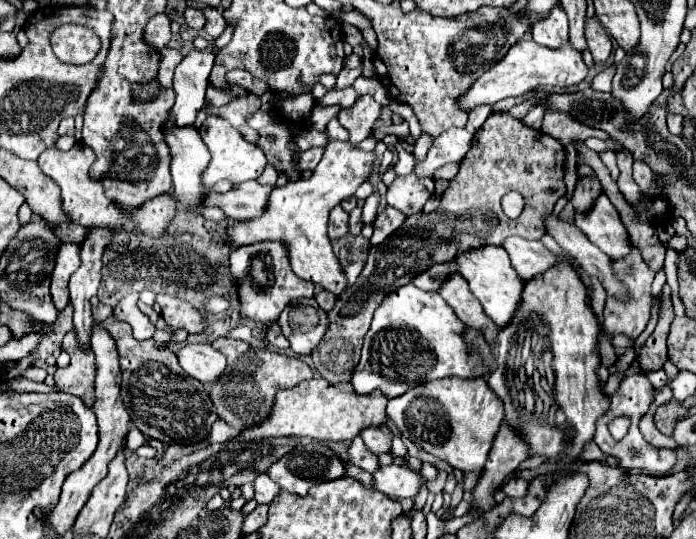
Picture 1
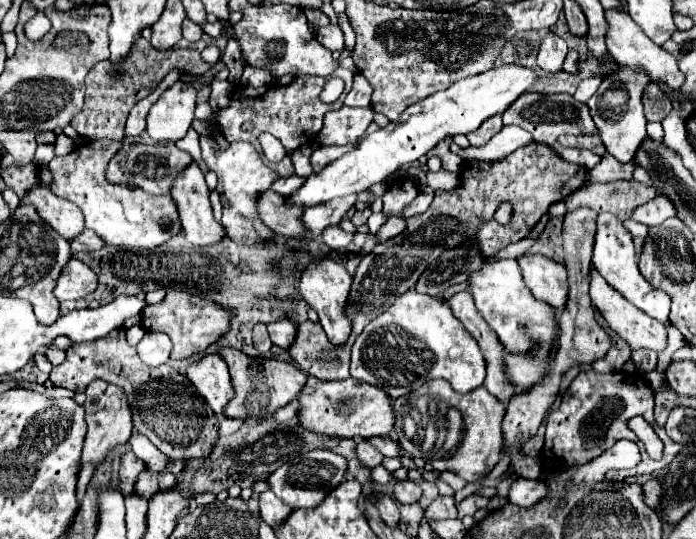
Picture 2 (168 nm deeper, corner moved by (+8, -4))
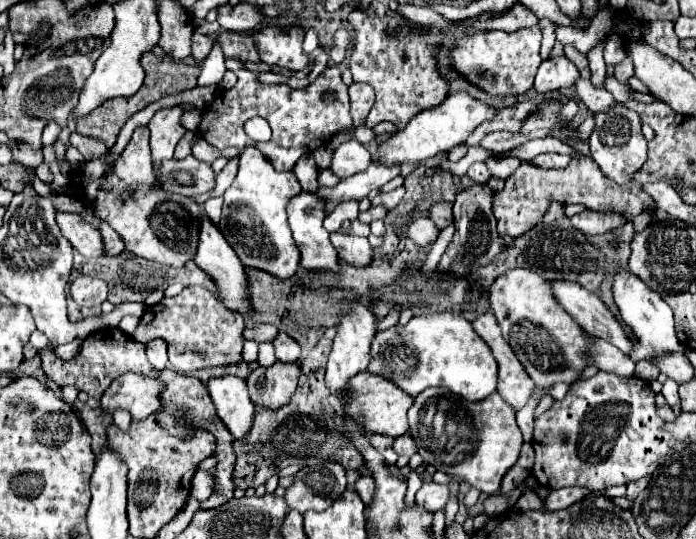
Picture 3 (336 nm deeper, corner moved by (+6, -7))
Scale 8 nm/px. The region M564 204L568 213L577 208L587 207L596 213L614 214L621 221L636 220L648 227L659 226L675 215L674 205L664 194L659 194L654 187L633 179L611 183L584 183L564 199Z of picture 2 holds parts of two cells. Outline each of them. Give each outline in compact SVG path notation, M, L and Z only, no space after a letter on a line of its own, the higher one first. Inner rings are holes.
M620 180L611 183L584 183L564 199L568 213L587 207L596 213L608 212L618 220L630 219L633 210L650 202L657 190L636 180Z
M657 193L657 196L647 204L637 206L630 220L636 220L640 224L651 227L663 224L665 220L674 215L675 208L672 202L664 194Z

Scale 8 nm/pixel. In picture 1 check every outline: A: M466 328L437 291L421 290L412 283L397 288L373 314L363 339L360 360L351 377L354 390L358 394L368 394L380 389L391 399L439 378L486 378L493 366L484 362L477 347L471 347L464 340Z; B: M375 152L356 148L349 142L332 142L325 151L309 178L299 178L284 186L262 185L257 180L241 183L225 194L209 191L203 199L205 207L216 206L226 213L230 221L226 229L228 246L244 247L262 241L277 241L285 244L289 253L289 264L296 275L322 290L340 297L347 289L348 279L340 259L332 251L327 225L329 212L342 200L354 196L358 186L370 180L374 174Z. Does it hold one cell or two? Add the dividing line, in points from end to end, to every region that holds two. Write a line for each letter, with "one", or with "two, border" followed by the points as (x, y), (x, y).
A: one
B: two, border (273, 187), (267, 196), (267, 203), (263, 212), (251, 219), (236, 220), (230, 224)

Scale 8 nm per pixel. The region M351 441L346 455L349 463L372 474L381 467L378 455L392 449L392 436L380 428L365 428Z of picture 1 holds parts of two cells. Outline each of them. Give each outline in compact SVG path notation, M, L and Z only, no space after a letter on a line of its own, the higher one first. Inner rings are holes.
M365 428L359 433L359 436L366 443L369 451L374 454L389 453L392 449L392 436L386 434L380 428Z
M359 435L355 436L351 441L346 455L349 463L362 468L364 471L375 474L377 469L381 467L378 455L369 451L366 443Z

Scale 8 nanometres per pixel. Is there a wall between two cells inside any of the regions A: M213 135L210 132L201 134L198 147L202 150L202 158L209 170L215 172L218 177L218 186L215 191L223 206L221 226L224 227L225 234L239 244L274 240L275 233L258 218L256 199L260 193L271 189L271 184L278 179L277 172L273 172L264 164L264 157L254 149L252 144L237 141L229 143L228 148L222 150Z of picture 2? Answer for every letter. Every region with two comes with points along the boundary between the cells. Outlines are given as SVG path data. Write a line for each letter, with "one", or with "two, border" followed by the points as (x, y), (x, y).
A: one

